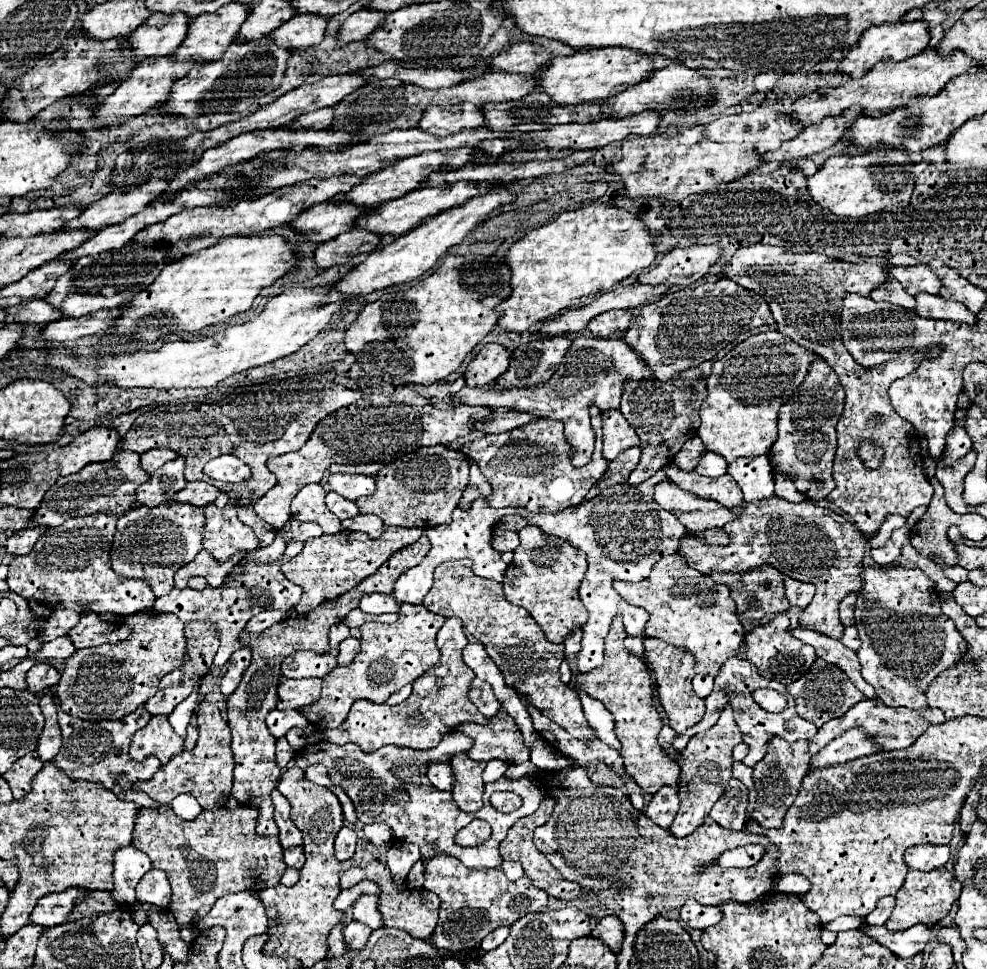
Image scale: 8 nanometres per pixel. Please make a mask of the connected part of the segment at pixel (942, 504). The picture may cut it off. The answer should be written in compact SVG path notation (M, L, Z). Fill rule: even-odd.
M933 478L931 480L933 484L933 498L931 498L931 504L927 506L927 512L923 514L923 518L911 528L911 544L913 548L927 556L927 558L941 558L943 564L947 566L955 566L955 550L953 550L953 544L951 540L947 538L947 530L949 526L959 526L959 524L965 524L963 516L955 514L945 498L943 498L943 486Z

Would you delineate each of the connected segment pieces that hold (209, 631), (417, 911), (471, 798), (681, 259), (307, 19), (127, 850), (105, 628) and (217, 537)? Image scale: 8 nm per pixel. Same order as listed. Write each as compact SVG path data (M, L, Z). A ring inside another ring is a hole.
M209 618L197 620L197 622L187 622L187 624L185 624L185 640L187 640L187 648L185 648L187 662L161 680L157 694L145 704L145 708L147 708L147 712L149 712L151 716L159 716L159 714L161 714L161 716L169 716L169 714L173 712L173 708L175 708L179 702L183 702L183 700L199 686L199 680L205 678L205 676L211 672L211 664L213 664L215 652L217 652L217 648L219 648L217 624L215 624L213 620L209 620Z
M373 860L365 868L355 868L353 866L353 868L349 868L341 874L341 886L345 886L345 888L355 886L361 880L373 880L381 888L381 894L379 894L379 900L377 900L377 910L383 918L383 926L401 928L401 930L409 932L413 938L421 938L421 940L431 938L431 934L437 926L437 912L439 912L439 898L433 892L429 892L425 888L413 888L407 882L397 886L393 882L393 874L387 868L387 864L383 864L379 860Z
M457 754L451 760L451 768L455 774L453 782L453 800L463 812L475 812L481 808L481 796L483 796L483 780L481 770L485 768L485 762L475 762L467 758L467 754Z
M689 246L675 248L663 256L659 266L641 274L641 284L669 284L669 286L691 286L699 278L707 276L711 266L723 256L721 246Z
M295 14L289 22L279 26L269 38L285 50L307 48L323 40L325 26L327 18L311 18L309 14Z
M133 844L119 848L115 852L115 872L113 872L115 888L111 892L115 902L125 906L135 904L135 886L149 870L151 870L151 860L147 858L147 854L135 850Z
M95 612L83 614L79 624L67 632L69 640L77 650L89 648L89 646L101 646L101 644L117 644L127 640L131 630L119 620L119 622L101 622Z
M209 504L205 506L205 516L207 524L203 530L203 548L219 562L225 562L239 550L251 550L259 546L253 530L239 522L235 506L229 504L225 508L217 508Z

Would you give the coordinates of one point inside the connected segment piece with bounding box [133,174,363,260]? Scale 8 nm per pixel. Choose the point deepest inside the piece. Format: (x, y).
(189, 231)

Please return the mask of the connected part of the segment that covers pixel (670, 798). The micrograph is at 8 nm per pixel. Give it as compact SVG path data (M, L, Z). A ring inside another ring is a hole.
M663 786L663 790L659 790L659 794L655 794L649 802L649 806L643 810L657 826L661 828L669 828L675 820L675 814L679 810L679 796L677 796L677 788L671 786Z

